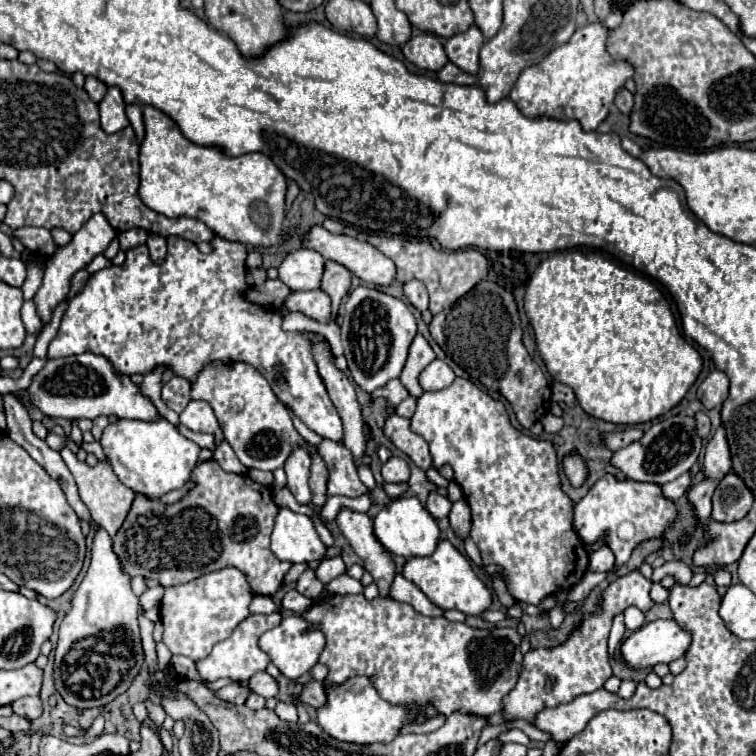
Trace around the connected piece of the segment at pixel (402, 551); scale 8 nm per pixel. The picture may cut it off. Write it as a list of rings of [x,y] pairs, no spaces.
[[[396,498],[390,504],[386,504],[374,518],[374,534],[388,552],[404,558],[430,556],[440,540],[440,528],[436,520],[418,502],[418,498]]]

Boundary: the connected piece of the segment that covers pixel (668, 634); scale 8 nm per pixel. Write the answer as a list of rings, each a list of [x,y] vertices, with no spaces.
[[[654,620],[632,632],[620,648],[622,664],[644,670],[656,664],[670,664],[684,656],[690,646],[690,634],[674,620]]]

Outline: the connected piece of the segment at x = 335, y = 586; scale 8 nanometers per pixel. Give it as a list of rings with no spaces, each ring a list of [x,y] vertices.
[[[342,574],[338,578],[334,578],[328,586],[326,586],[332,594],[360,594],[364,590],[362,582],[352,578],[350,574]]]

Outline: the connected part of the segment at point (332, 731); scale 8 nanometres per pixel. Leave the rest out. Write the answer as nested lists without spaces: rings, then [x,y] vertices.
[[[368,676],[348,678],[342,686],[328,692],[328,706],[318,710],[318,724],[336,740],[352,742],[352,744],[388,744],[398,734],[406,722],[406,712],[400,704],[388,704],[380,700],[376,688],[372,688],[372,680]]]

